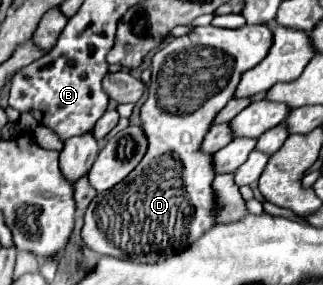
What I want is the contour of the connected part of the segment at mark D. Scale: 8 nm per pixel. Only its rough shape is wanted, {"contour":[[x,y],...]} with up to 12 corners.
{"contour":[[202,26],[154,54],[144,160],[82,240],[148,262],[216,226],[200,146],[270,26]]}

